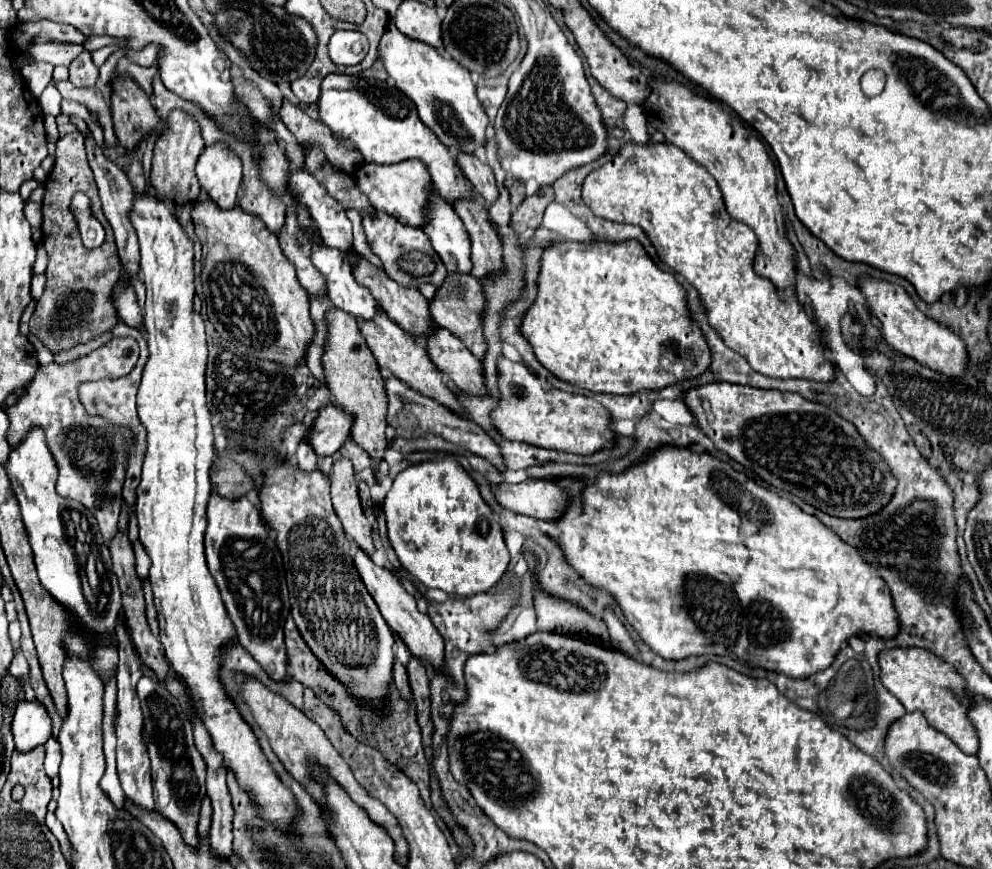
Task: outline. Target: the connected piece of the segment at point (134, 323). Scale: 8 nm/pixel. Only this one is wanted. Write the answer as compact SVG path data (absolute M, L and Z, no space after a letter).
M133 287L125 289L123 293L113 293L113 301L115 301L115 307L117 307L117 313L119 313L119 319L129 325L129 327L141 327L141 321L143 321L143 315L141 315L141 309L137 305L137 297L135 297L135 291Z

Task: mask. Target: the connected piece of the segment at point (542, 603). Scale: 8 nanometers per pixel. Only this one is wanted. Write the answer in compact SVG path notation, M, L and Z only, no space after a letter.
M535 589L535 611L539 619L539 629L607 639L607 625L603 619L591 617L583 609L553 599L539 589Z

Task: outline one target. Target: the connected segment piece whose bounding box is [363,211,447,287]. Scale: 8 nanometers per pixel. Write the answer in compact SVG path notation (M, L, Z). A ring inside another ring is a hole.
M377 211L375 219L363 217L363 227L365 227L365 235L367 235L367 241L369 241L371 249L373 249L373 253L379 255L379 259L383 261L383 267L385 267L385 271L389 273L391 279L399 281L401 285L415 285L415 287L417 287L419 283L433 283L433 285L439 287L439 283L443 281L443 277L445 277L447 271L445 271L445 265L443 265L443 261L439 259L439 255L433 251L433 247L431 247L431 243L429 243L429 237L427 237L421 229L417 229L417 227L413 227L413 225L407 225L407 223L401 223L401 221L397 221L395 217L383 213L383 211ZM411 251L421 251L421 253L429 255L429 257L433 259L433 263L435 263L435 271L433 271L431 275L423 275L423 277L415 277L415 275L411 275L411 273L405 273L405 271L399 267L399 259L407 257Z

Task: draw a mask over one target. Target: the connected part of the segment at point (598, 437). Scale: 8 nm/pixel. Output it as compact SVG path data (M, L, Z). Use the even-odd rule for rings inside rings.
M507 357L497 359L497 371L501 399L491 411L491 421L505 439L583 455L611 447L615 433L609 429L611 415L603 405L579 393L567 393L553 387L545 391L543 381L537 375L531 375L525 365L509 361Z

